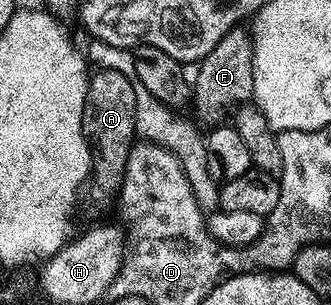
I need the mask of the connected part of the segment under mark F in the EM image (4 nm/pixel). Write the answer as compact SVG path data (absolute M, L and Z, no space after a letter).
M235 27L229 30L198 62L198 68L200 70L196 73L196 81L194 77L194 105L196 101L195 120L201 126L215 127L227 122L233 110L253 100L254 63L252 42L247 28Z

